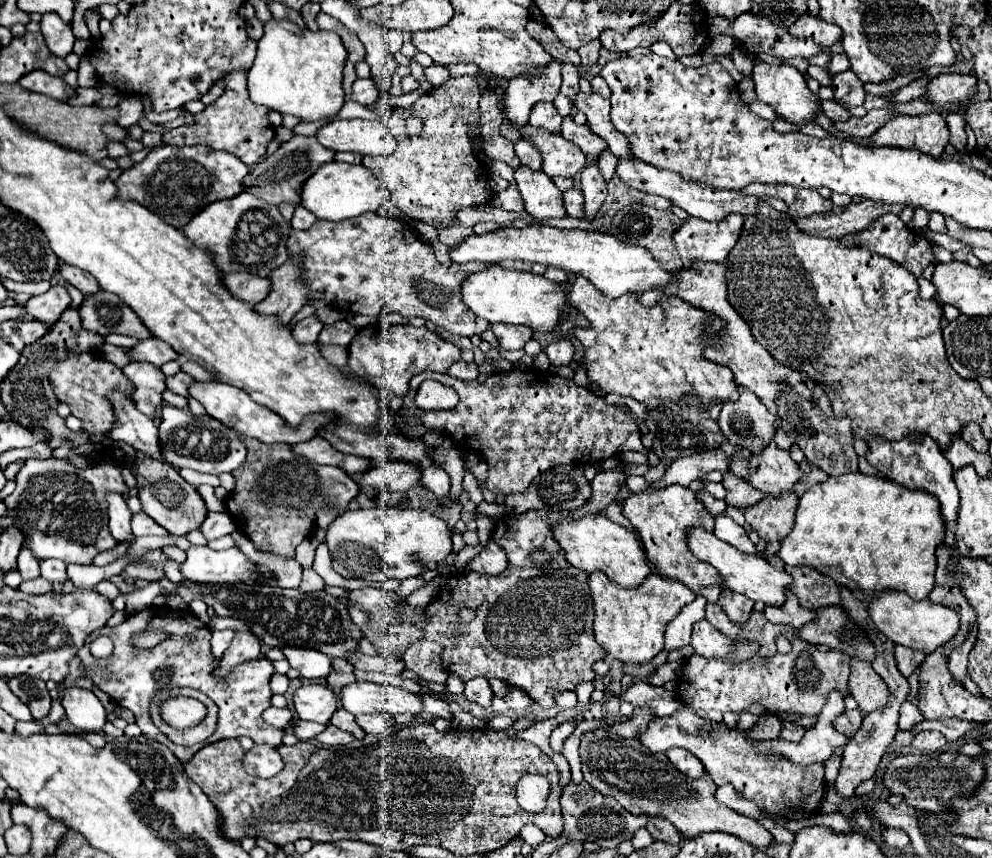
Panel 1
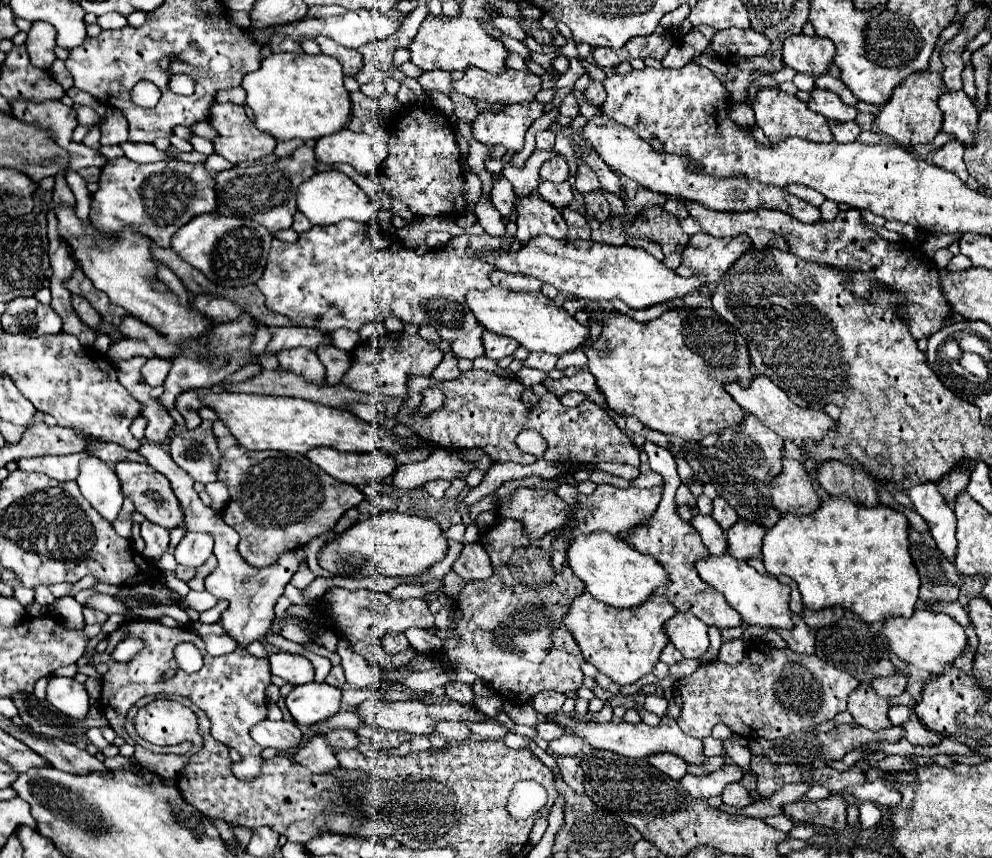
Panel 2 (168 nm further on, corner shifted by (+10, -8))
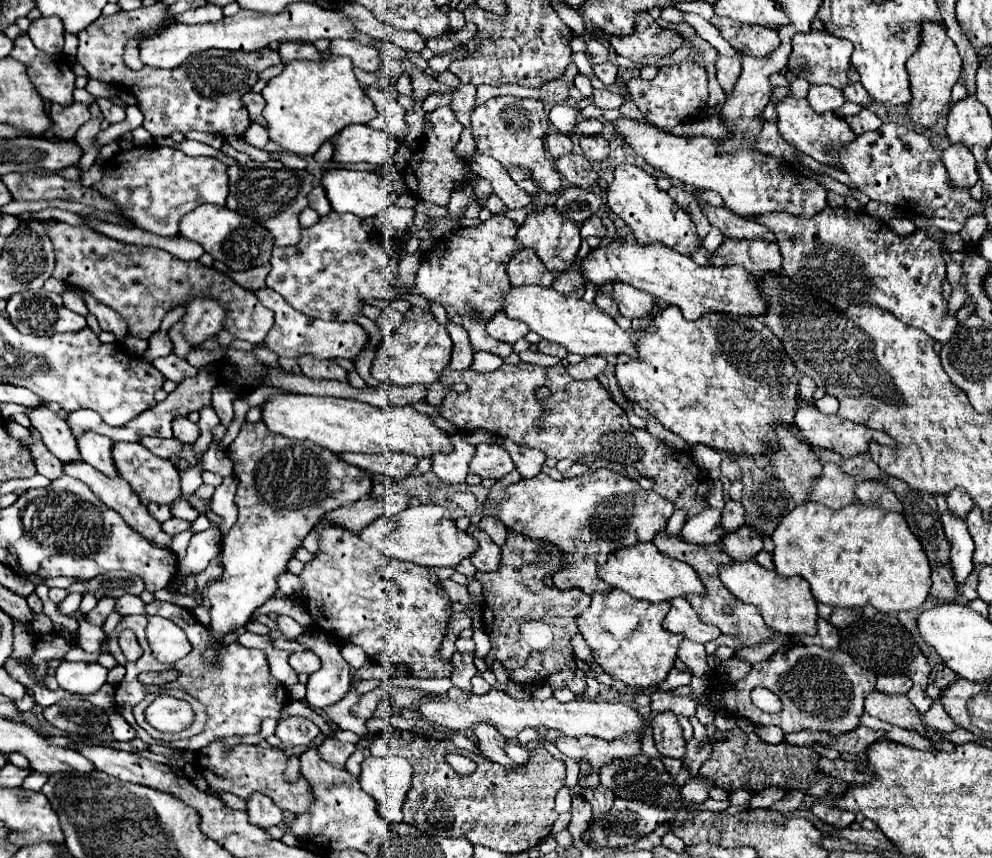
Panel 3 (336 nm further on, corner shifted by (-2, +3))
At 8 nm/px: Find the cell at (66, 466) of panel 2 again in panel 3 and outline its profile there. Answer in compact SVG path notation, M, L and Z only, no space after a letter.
M78 460L78 462L74 462L74 464L64 464L64 474L68 474L68 476L72 476L72 478L78 478L78 480L86 482L86 484L92 488L92 492L94 492L104 504L108 504L108 508L114 508L114 510L116 510L136 532L140 532L150 544L158 544L160 548L170 548L172 536L168 536L166 532L162 532L160 522L154 520L154 518L148 514L146 506L140 504L140 498L132 492L130 484L126 484L122 478L120 478L120 480L106 478L104 474L100 474L98 470L94 470L90 464L86 464L86 462L82 462L82 460Z

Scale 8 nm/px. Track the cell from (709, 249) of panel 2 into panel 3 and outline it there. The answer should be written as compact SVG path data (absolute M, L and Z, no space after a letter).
M728 240L712 252L710 264L714 266L730 266L740 264L746 272L760 276L768 270L778 272L782 264L782 256L776 242L766 240Z

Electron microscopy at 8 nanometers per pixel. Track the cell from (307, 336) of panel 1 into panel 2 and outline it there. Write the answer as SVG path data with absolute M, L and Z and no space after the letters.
M304 347L282 351L278 355L278 361L280 361L282 369L302 375L310 383L316 383L316 385L326 383L326 369L314 351L308 351Z

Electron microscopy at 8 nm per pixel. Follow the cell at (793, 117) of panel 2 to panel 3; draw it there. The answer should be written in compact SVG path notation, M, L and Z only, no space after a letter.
M784 98L782 102L776 104L776 114L778 114L778 130L780 136L790 142L792 146L796 146L800 152L812 156L814 160L822 162L822 164L836 164L828 154L826 148L840 148L842 144L850 142L856 134L852 132L852 128L846 124L844 118L840 118L836 112L824 112L824 114L816 114L812 112L812 108L808 106L806 98Z

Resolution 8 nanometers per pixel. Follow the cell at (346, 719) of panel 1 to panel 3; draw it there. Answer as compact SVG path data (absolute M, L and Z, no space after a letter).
M366 756L360 764L360 786L378 802L378 812L388 824L402 822L402 804L410 790L412 766L400 756Z

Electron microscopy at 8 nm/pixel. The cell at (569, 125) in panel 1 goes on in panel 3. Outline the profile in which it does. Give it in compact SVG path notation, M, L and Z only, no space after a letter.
M620 164L614 170L614 182L610 184L608 192L608 206L612 212L616 212L634 232L638 244L652 244L662 242L664 246L680 252L690 254L696 250L702 242L696 236L696 228L690 220L690 216L662 190L656 188L656 178L646 174L642 168L632 164Z

